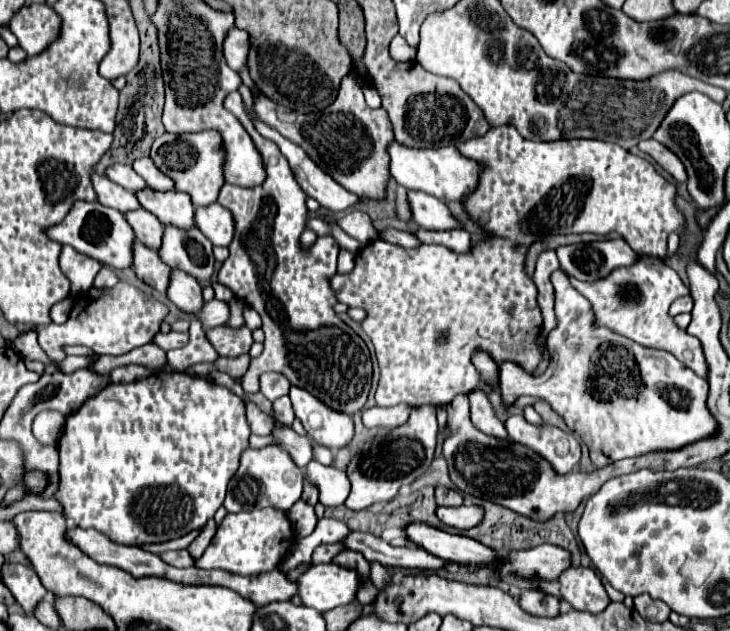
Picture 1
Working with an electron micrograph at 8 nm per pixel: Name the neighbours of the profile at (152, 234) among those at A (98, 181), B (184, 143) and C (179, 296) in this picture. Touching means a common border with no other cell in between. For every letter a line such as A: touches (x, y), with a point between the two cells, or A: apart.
A: touches (132, 209)
B: apart
C: apart

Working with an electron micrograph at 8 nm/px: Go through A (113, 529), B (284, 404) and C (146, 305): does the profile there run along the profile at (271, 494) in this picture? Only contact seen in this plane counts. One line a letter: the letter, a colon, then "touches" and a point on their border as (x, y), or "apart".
A: touches (233, 474)
B: apart
C: apart

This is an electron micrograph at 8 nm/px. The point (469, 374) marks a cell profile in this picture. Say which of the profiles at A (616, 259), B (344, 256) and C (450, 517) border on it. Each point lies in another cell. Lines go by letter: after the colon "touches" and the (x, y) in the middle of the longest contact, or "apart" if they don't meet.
A: touches (630, 246)
B: touches (351, 270)
C: apart

